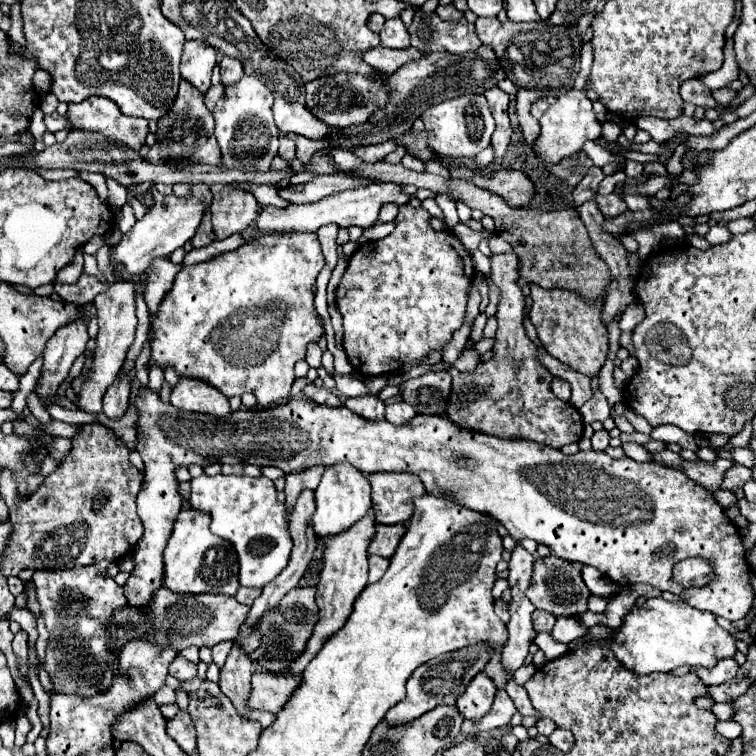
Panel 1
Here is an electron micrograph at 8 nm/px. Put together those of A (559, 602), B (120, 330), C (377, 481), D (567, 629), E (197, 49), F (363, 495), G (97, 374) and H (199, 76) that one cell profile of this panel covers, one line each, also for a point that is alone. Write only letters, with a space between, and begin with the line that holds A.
A
B G
C
D
E H
F

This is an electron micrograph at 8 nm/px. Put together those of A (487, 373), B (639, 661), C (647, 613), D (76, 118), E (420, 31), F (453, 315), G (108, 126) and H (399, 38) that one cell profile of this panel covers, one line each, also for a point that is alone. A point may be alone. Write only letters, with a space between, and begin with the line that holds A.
A
B C
D G
E
F
H

